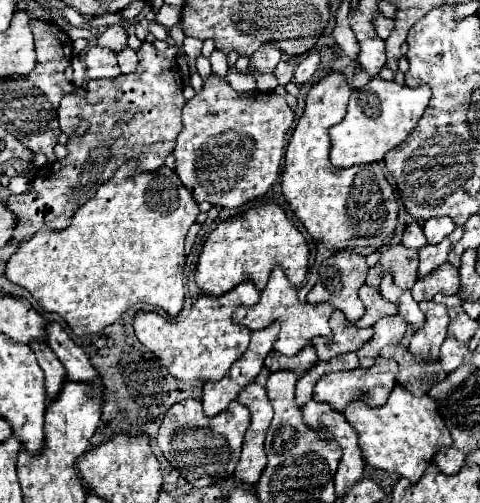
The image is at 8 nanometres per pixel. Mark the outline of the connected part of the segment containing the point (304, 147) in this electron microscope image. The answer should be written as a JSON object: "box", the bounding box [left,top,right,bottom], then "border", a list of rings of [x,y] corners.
{"box":[281,72,399,256],"border":[[[331,72],[313,84],[307,94],[305,110],[287,144],[281,190],[295,216],[317,242],[319,252],[351,248],[353,252],[367,256],[387,244],[383,240],[393,236],[399,204],[383,174],[383,164],[333,168],[329,162],[329,128],[343,120],[349,94],[351,88],[341,72]]]}

